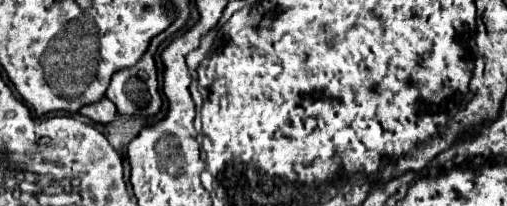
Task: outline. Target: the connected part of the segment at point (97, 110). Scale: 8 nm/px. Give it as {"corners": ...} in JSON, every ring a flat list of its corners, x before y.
{"corners":[[103,97,101,101,97,101,93,105,83,105,79,109,79,113,85,115,85,117,89,117,95,123,111,123,113,117,115,117,115,113,117,113,117,107,107,97]]}

